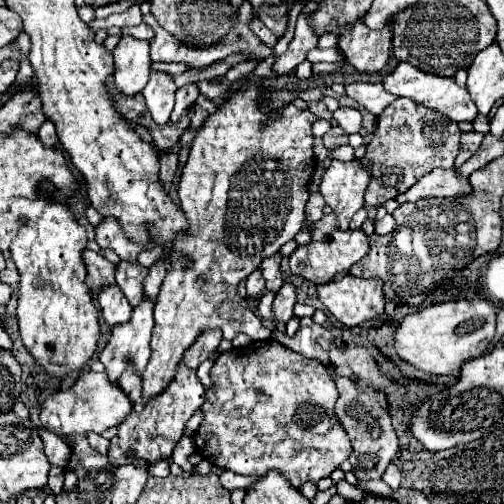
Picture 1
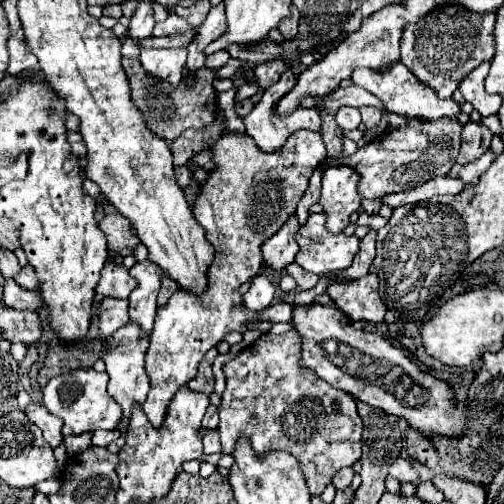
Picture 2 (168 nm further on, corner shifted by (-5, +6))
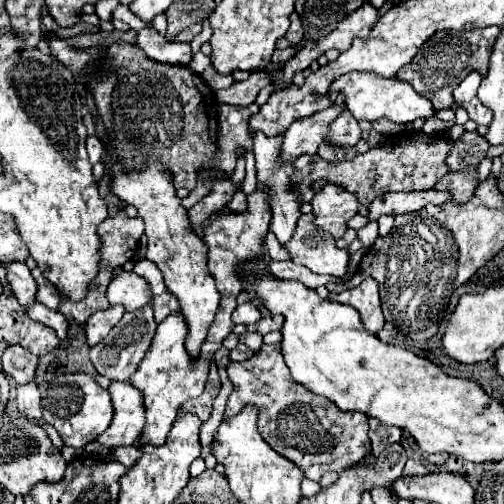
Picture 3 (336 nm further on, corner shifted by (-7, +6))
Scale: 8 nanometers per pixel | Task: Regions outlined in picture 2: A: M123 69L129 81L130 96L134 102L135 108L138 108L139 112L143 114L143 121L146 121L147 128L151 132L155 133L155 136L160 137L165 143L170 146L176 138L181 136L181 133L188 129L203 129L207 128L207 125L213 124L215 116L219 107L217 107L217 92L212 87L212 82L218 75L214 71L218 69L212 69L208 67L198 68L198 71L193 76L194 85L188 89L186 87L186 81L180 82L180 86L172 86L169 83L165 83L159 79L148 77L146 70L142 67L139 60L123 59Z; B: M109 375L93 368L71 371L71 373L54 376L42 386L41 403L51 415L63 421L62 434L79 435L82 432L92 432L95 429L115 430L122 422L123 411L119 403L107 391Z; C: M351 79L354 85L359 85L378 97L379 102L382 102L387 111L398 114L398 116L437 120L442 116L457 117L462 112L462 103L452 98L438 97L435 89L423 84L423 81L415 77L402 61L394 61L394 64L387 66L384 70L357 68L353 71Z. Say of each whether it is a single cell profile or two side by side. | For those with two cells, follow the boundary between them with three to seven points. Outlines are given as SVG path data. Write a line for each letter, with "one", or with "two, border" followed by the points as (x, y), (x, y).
A: one
B: one
C: one

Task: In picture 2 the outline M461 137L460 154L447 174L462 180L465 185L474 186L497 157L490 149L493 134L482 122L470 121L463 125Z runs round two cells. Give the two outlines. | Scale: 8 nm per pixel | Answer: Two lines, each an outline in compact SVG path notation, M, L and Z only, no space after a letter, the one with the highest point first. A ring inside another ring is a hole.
M470 121L463 125L461 137L460 154L456 159L456 164L464 165L475 161L483 155L486 149L490 148L493 134L482 122Z
M488 148L483 155L475 161L465 163L464 165L453 165L453 169L450 169L450 172L447 174L455 179L462 180L465 185L470 184L474 186L478 184L478 180L480 180L482 173L490 168L491 163L496 157L496 153Z

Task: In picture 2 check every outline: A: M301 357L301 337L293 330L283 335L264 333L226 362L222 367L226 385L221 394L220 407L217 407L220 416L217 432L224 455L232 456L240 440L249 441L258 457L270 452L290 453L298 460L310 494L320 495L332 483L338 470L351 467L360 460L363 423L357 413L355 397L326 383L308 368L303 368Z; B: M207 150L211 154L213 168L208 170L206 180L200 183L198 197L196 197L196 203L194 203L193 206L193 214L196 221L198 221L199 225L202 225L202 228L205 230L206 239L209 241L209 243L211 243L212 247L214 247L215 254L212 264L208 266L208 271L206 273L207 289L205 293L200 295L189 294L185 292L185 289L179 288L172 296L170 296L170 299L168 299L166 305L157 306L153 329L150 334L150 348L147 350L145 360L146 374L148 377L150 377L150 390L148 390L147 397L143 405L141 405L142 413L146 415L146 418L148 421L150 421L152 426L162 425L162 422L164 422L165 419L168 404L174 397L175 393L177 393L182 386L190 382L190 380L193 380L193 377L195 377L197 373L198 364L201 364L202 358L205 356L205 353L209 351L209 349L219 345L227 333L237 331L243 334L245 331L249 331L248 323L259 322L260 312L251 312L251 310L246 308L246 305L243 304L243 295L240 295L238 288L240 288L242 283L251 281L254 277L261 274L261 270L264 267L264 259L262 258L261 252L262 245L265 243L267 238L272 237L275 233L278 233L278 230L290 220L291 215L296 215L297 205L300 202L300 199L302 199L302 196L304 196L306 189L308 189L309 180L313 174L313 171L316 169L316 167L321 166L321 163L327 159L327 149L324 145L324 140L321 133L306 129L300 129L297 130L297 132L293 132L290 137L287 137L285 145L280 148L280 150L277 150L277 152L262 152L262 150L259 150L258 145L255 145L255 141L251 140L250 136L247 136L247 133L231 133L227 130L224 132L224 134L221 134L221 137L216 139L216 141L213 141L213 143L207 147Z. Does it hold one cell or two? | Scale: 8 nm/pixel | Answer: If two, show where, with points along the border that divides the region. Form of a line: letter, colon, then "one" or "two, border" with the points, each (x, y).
A: one
B: one

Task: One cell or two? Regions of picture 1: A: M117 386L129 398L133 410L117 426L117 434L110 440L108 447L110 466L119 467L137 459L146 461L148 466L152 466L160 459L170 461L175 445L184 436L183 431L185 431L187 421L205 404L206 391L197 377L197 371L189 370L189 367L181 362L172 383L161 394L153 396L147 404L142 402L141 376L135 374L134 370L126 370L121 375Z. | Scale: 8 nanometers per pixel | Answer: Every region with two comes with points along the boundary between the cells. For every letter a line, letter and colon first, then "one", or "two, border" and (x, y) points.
A: one

